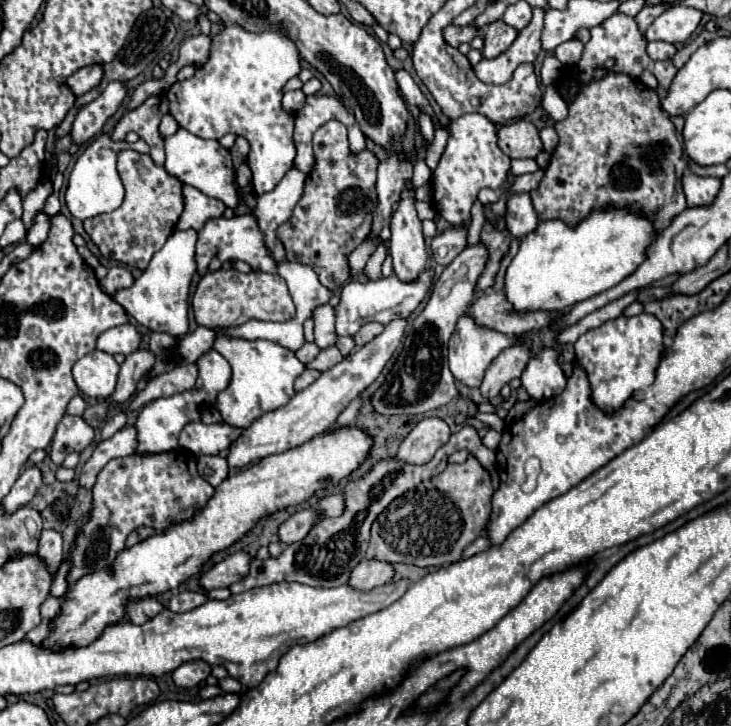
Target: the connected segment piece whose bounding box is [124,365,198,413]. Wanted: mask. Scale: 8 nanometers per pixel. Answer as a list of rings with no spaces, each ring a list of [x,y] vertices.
[[[176,365],[172,371],[166,371],[158,377],[154,377],[144,391],[134,395],[130,403],[126,403],[124,413],[142,409],[146,403],[160,399],[160,397],[172,397],[184,391],[190,391],[196,383],[198,377],[198,367],[196,365]]]

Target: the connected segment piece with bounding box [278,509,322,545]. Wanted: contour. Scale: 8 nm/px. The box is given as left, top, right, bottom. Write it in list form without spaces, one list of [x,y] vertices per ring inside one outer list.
[[[302,509],[298,513],[294,513],[286,523],[280,525],[278,529],[278,537],[284,545],[296,543],[300,539],[304,539],[304,535],[308,535],[308,531],[312,529],[312,523],[316,523],[316,519],[320,519],[322,513],[318,509]]]

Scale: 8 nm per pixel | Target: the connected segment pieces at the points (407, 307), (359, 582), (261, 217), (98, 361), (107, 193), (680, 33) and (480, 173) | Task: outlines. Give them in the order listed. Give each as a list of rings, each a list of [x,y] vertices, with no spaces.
[[[426,269],[412,283],[402,283],[402,281],[398,281],[396,275],[392,275],[388,279],[378,279],[372,283],[360,283],[360,281],[346,283],[340,291],[340,305],[336,307],[336,333],[352,337],[368,321],[378,321],[382,325],[388,325],[396,319],[408,319],[410,313],[426,297],[430,281],[432,281],[432,271]]]
[[[370,559],[370,561],[362,561],[350,575],[350,585],[358,591],[370,591],[374,587],[380,587],[388,581],[392,581],[394,577],[394,565],[388,561],[378,561],[378,559]]]
[[[290,169],[274,191],[258,197],[254,215],[266,237],[266,245],[272,251],[272,257],[276,261],[284,261],[284,257],[286,257],[280,241],[276,239],[276,229],[278,229],[278,225],[282,225],[284,221],[290,219],[292,209],[302,195],[304,179],[306,179],[306,175],[302,171]]]
[[[94,349],[84,355],[72,369],[78,389],[92,399],[106,399],[116,389],[120,365],[112,355]]]
[[[98,135],[96,141],[92,141],[86,147],[86,151],[78,157],[70,173],[68,189],[66,189],[66,205],[76,219],[84,221],[88,217],[114,211],[124,201],[124,187],[122,187],[122,181],[116,169],[116,153],[122,149],[134,149],[140,153],[148,153],[148,145],[142,139],[136,143],[126,143],[126,141],[114,141],[110,135]]]
[[[674,5],[664,11],[654,23],[646,29],[648,41],[668,41],[668,43],[684,43],[696,31],[702,21],[702,11],[692,7]]]
[[[468,113],[458,117],[450,123],[450,139],[432,177],[432,203],[436,213],[444,217],[452,227],[470,227],[470,209],[476,201],[478,191],[484,187],[500,189],[508,173],[510,157],[504,155],[498,147],[498,127],[480,113]]]

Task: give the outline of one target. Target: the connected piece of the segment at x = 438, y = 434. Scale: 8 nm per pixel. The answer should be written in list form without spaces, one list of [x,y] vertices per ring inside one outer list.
[[[422,419],[402,441],[396,459],[410,465],[424,465],[450,439],[450,427],[442,419]]]

